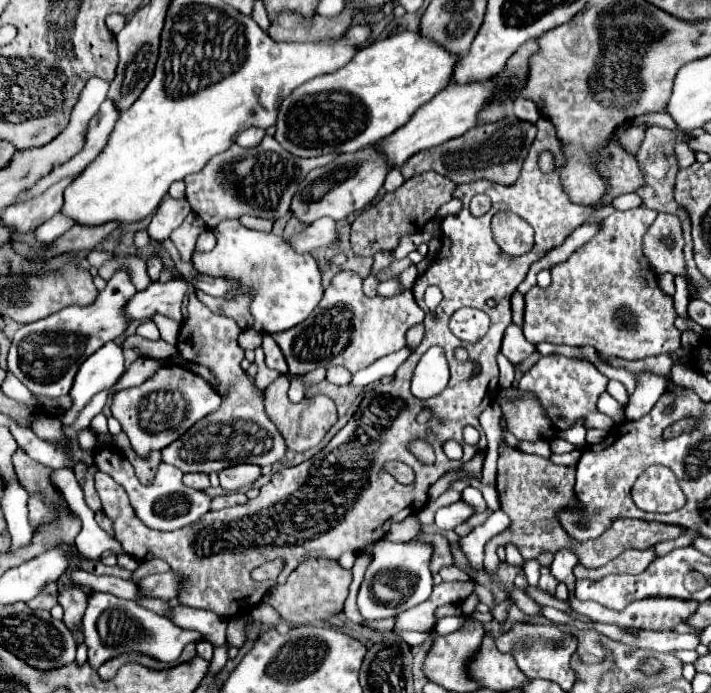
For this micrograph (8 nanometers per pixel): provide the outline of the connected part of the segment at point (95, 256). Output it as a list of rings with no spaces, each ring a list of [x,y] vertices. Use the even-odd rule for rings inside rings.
[[[92,250],[92,252],[88,254],[88,262],[90,262],[90,266],[94,266],[94,268],[100,268],[104,262],[108,262],[108,260],[112,260],[112,258],[114,258],[112,252],[102,252],[102,250]]]

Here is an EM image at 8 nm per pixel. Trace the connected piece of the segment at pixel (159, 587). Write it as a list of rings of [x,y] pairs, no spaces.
[[[172,572],[152,574],[138,582],[140,596],[160,596],[160,600],[172,600],[178,594],[178,580]]]

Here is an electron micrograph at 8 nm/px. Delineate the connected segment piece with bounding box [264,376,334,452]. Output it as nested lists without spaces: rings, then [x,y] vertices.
[[[278,376],[266,390],[264,390],[264,404],[266,404],[266,414],[268,418],[278,426],[280,434],[286,440],[288,450],[294,452],[306,452],[314,446],[320,444],[320,440],[326,436],[326,432],[330,430],[330,420],[328,420],[328,406],[334,406],[334,402],[328,396],[312,396],[312,398],[304,398],[298,404],[292,404],[286,396],[288,392],[288,378],[286,376]]]

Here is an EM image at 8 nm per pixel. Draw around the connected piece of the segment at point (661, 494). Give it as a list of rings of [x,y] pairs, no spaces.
[[[650,466],[632,486],[632,498],[646,512],[672,512],[686,502],[676,476],[664,466]]]

